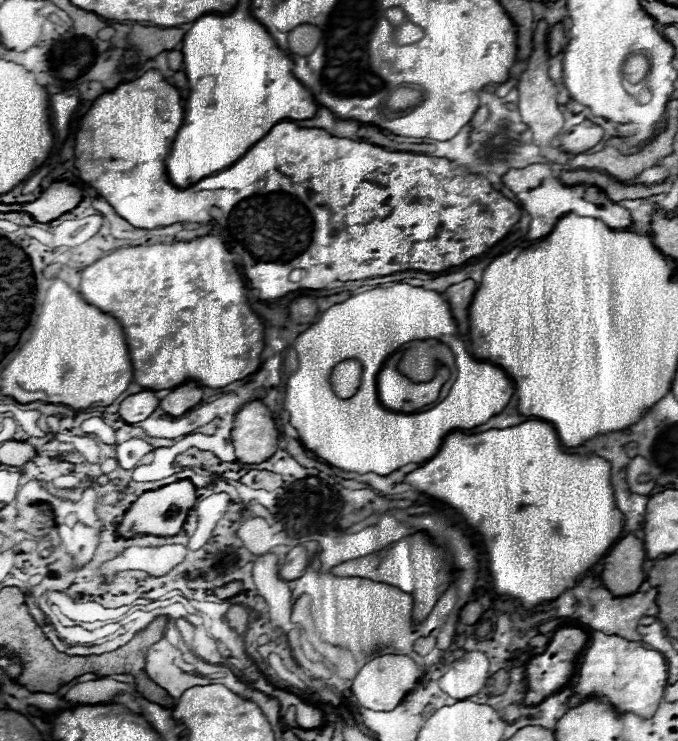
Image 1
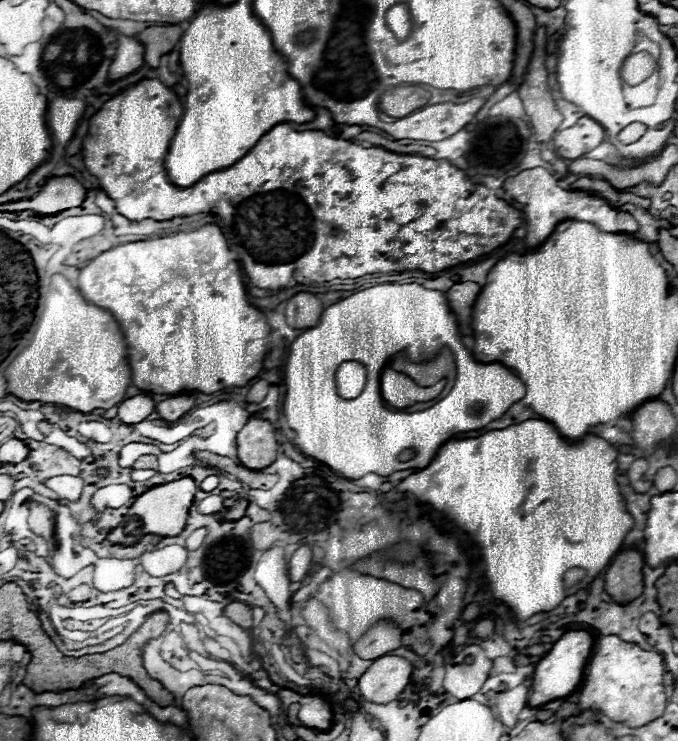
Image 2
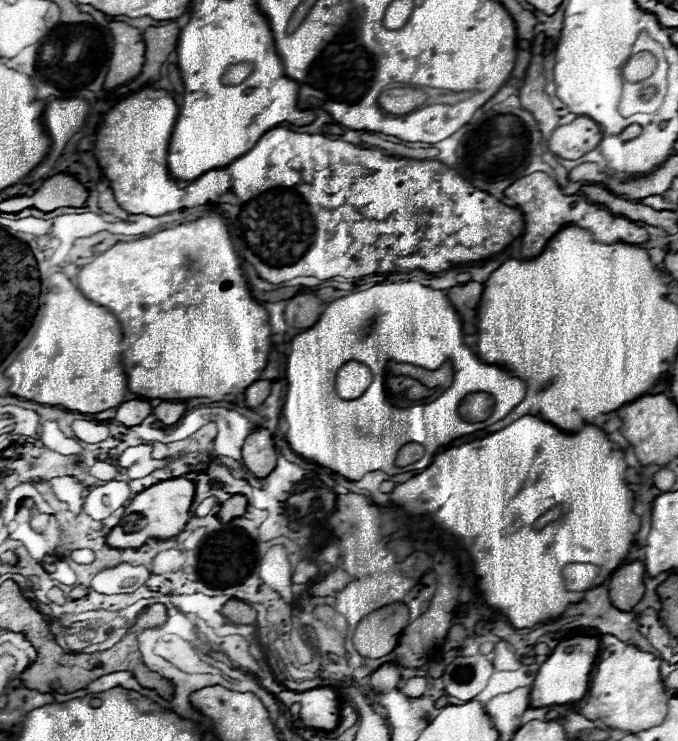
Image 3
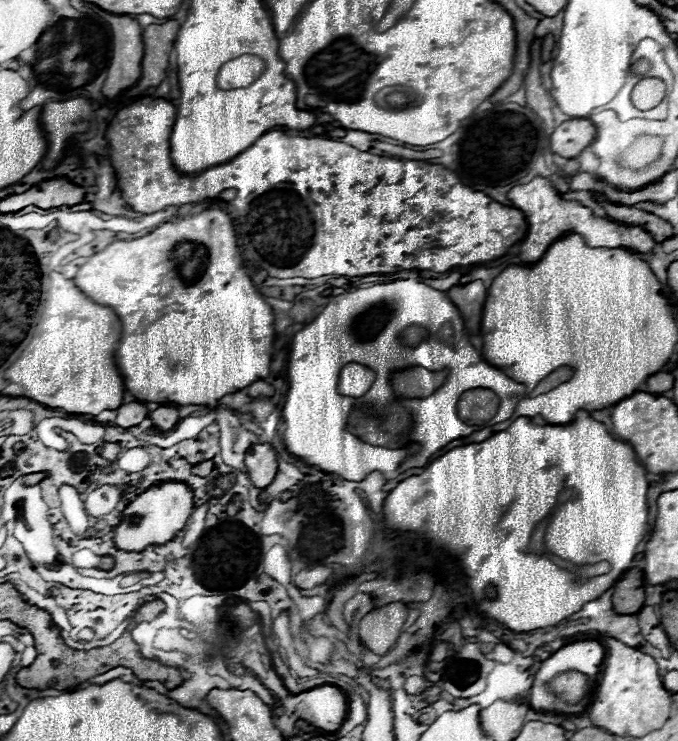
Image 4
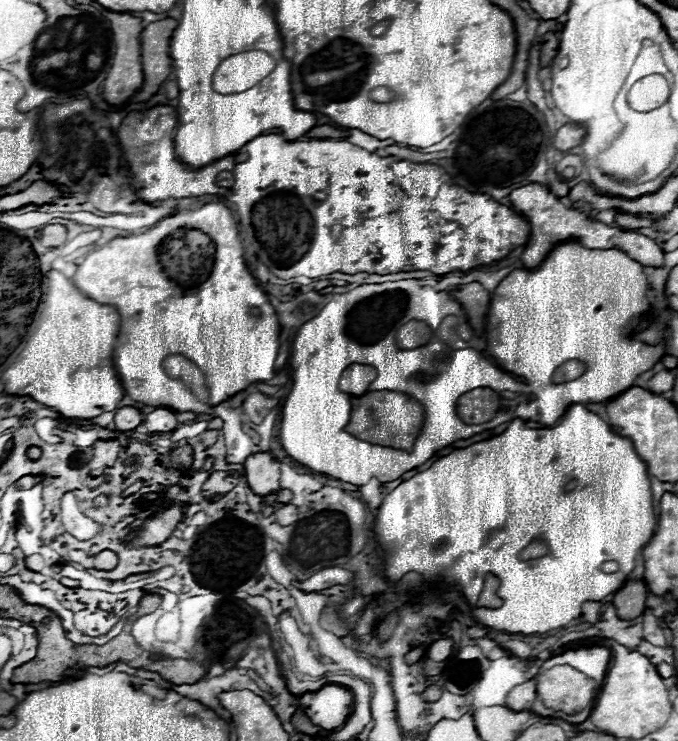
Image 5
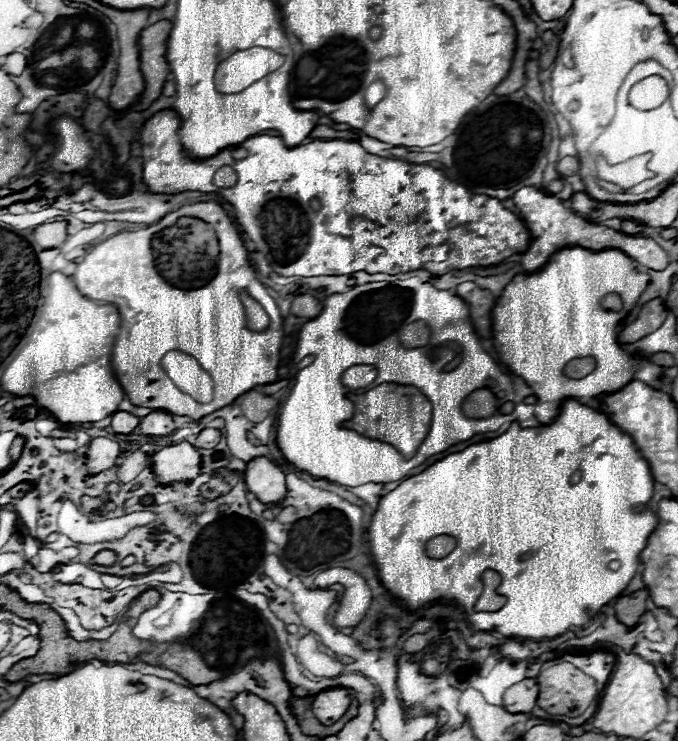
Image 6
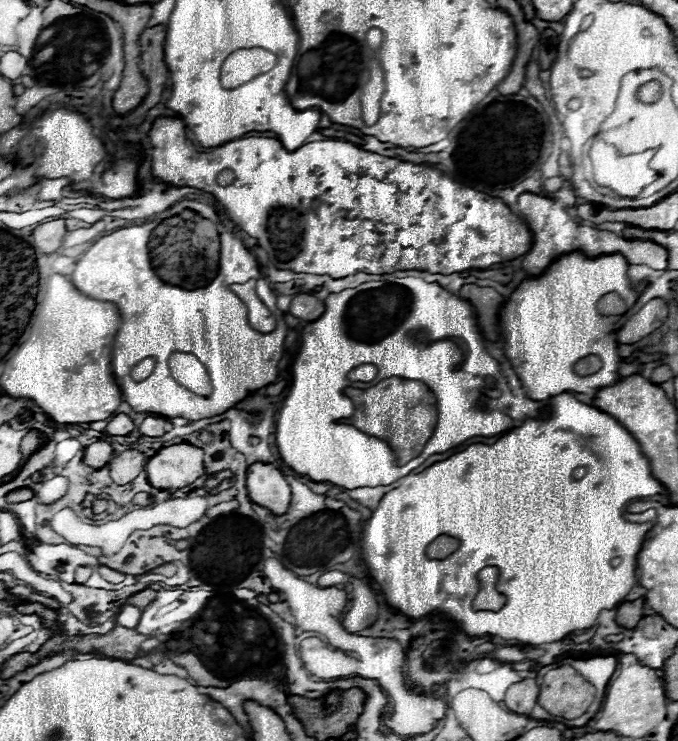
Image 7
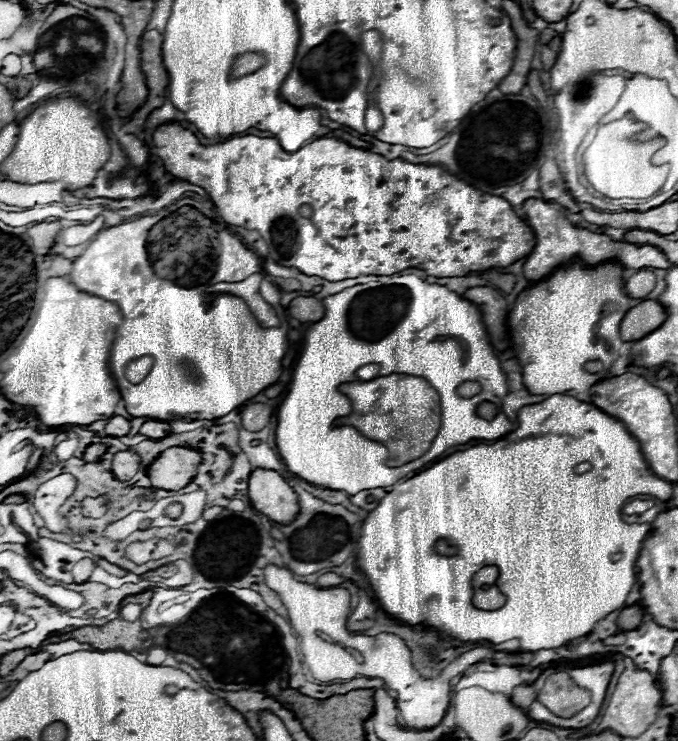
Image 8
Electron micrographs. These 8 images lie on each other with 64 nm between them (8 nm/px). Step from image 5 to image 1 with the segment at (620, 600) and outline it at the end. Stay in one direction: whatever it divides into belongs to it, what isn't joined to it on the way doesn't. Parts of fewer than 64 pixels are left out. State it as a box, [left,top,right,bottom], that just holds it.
[602,534,646,596]

